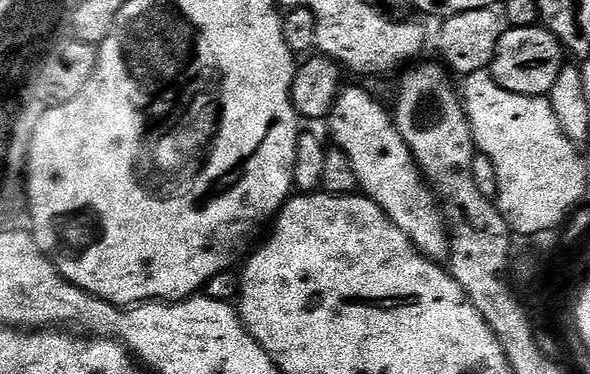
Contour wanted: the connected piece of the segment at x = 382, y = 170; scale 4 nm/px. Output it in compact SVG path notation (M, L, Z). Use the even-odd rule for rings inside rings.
M346 86L338 93L338 99L330 110L328 123L330 123L330 136L334 139L333 147L344 150L344 154L348 154L352 167L356 170L359 189L378 203L382 213L414 243L414 247L427 260L445 261L450 254L451 233L448 231L443 209L422 173L418 171L418 166L414 163L414 155L408 150L400 130L395 126L393 115L388 111L387 105L385 108L372 93L365 92L362 88Z

